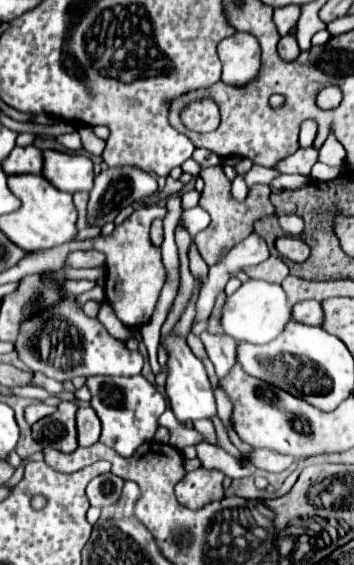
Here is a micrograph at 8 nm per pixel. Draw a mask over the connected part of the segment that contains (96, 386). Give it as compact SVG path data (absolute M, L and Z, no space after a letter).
M141 374L137 376L91 376L85 386L91 392L91 408L97 412L103 432L99 442L115 448L121 456L131 456L139 444L153 440L157 430L157 418L165 412L165 396L157 392Z

